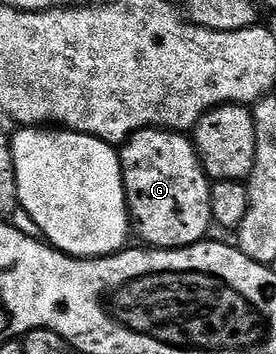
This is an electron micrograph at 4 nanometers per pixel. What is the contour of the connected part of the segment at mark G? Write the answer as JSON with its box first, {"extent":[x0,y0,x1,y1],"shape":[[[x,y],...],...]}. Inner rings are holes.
{"extent":[118,129,212,249],"shape":[[[143,129],[140,133],[134,133],[127,138],[118,150],[119,165],[123,168],[123,190],[127,196],[127,212],[133,222],[134,228],[139,229],[139,233],[144,237],[148,246],[156,249],[184,249],[186,245],[195,245],[208,236],[207,228],[212,228],[211,208],[209,207],[209,195],[211,194],[211,181],[207,172],[203,169],[203,164],[199,162],[199,156],[195,150],[194,140],[190,136],[179,131],[168,131],[166,129]]]}

